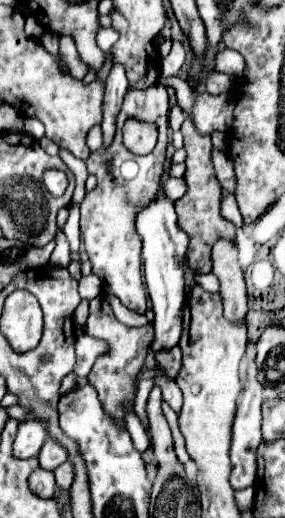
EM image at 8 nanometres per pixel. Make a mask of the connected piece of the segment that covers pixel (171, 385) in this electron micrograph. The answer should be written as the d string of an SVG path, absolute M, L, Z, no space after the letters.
M155 366L155 378L153 380L161 388L163 400L167 400L171 404L171 408L175 412L179 412L181 410L181 404L183 404L183 398L181 398L181 390L179 390L177 382L173 378L169 378L167 372L161 366Z

